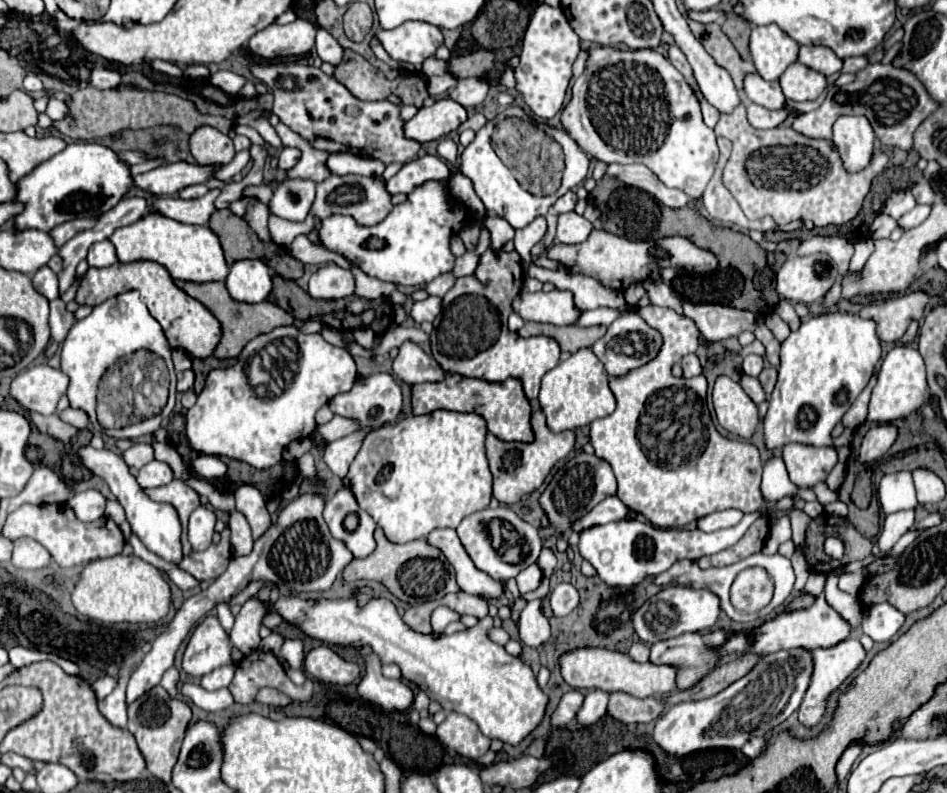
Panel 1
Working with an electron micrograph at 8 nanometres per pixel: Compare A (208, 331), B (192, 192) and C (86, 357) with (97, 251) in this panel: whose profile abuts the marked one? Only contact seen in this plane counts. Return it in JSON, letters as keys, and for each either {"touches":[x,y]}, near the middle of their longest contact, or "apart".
{"A":{"touches":[104,266]},"B":"apart","C":"apart"}

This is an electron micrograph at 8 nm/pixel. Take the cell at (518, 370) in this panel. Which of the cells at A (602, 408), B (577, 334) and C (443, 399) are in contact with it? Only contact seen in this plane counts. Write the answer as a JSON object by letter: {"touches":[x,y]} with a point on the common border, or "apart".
{"A":{"touches":[540,383]},"B":{"touches":[541,335]},"C":{"touches":[497,382]}}

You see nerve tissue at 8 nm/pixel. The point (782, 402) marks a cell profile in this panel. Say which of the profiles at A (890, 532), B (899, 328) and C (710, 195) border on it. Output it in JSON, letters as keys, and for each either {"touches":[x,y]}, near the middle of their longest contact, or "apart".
{"A":"apart","B":{"touches":[873,322]},"C":"apart"}

